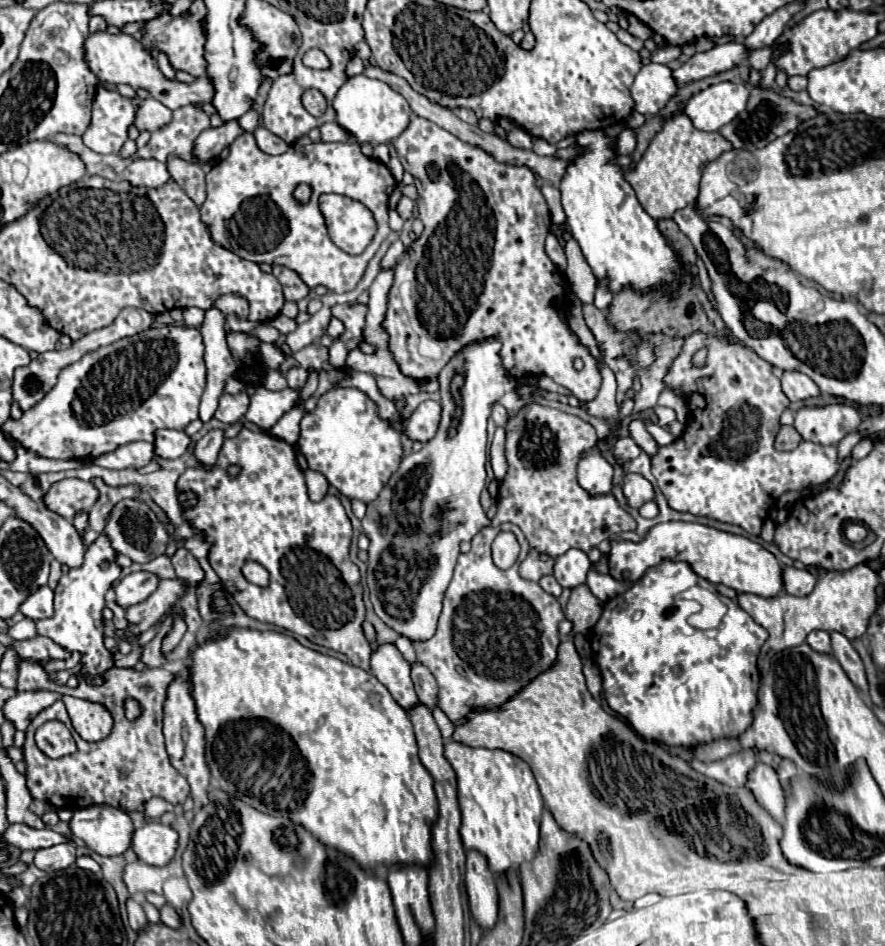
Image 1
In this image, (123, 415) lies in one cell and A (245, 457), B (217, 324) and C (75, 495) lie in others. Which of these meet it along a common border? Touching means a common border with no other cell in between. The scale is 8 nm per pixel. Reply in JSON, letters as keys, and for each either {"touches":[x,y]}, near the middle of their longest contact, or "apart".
{"A":"apart","B":{"touches":[205,371]},"C":"apart"}

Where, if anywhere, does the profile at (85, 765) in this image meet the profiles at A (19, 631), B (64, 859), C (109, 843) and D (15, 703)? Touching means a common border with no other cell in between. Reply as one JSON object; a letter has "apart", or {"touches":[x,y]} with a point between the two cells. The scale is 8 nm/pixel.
{"A":{"touches":[26,639]},"B":"apart","C":{"touches":[101,803]},"D":{"touches":[38,690]}}

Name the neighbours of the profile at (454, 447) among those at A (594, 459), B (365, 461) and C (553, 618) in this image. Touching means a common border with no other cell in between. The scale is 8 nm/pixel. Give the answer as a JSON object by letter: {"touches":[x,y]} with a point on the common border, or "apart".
{"A":"apart","B":{"touches":[388,480]},"C":{"touches":[441,604]}}

